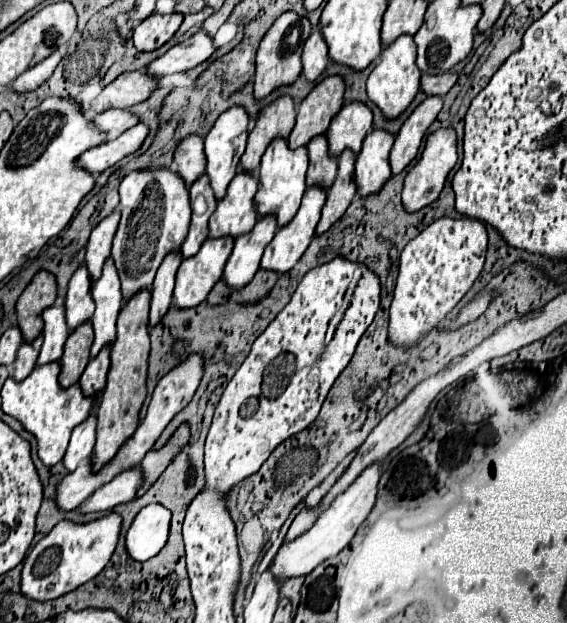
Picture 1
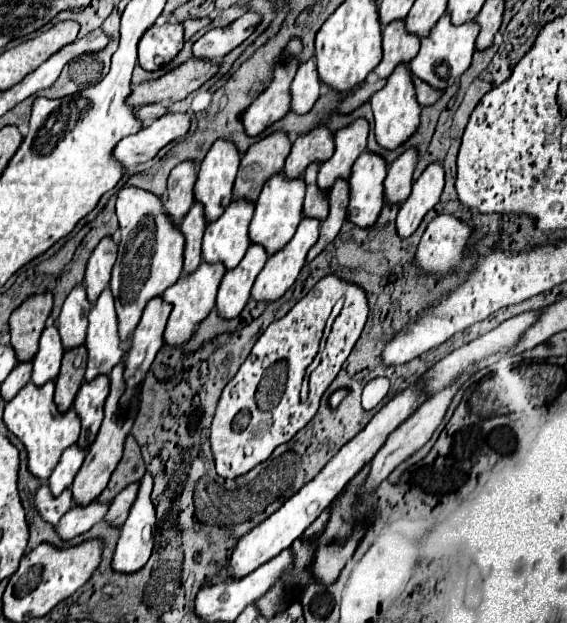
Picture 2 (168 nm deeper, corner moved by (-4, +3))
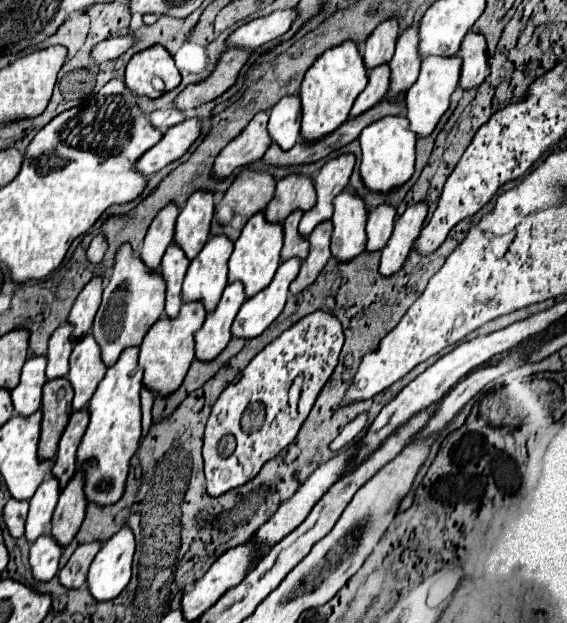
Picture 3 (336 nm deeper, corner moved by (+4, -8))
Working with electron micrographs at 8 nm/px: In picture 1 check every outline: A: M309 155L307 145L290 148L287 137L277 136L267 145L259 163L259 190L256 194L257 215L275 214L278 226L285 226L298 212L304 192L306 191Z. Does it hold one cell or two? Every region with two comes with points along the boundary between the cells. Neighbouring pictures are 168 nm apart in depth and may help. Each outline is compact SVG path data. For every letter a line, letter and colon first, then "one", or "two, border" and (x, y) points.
A: one

